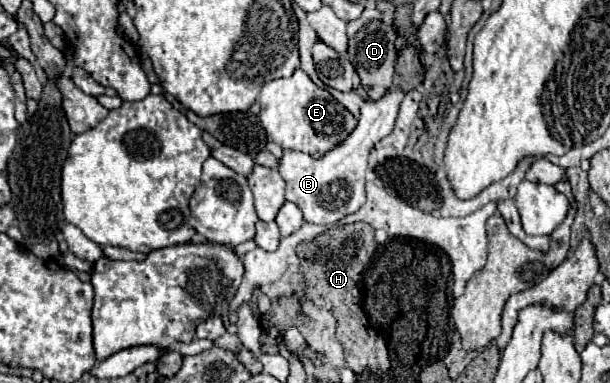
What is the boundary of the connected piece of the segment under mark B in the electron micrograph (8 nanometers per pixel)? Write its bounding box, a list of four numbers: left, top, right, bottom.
[279,88,403,226]

